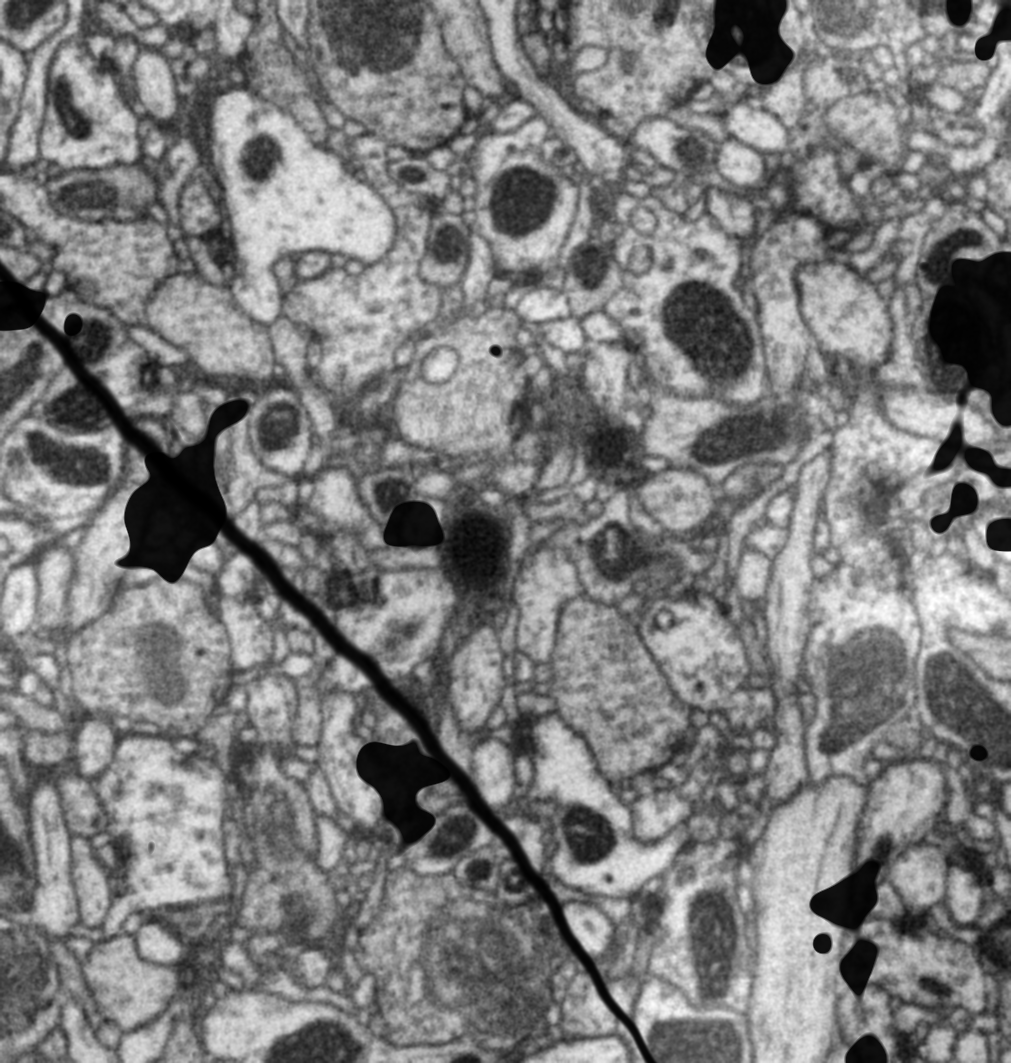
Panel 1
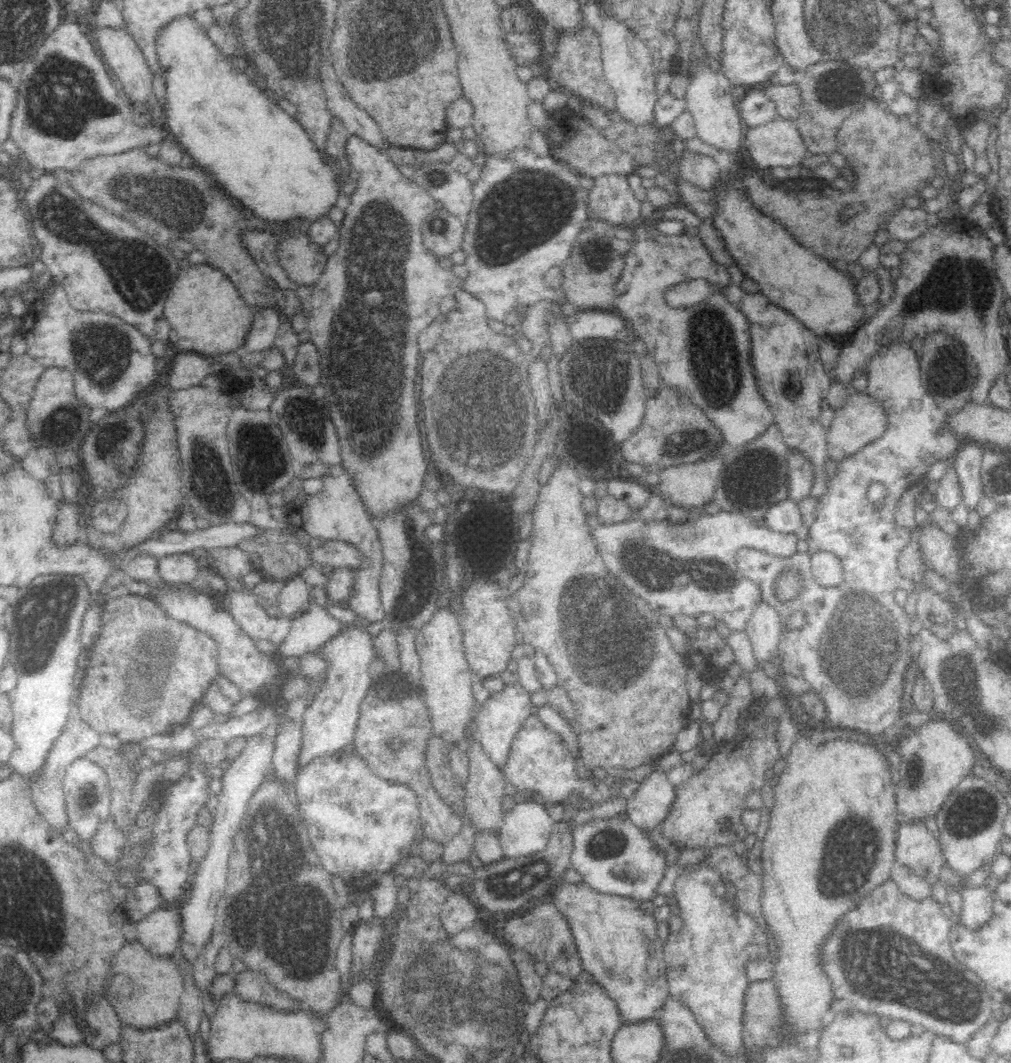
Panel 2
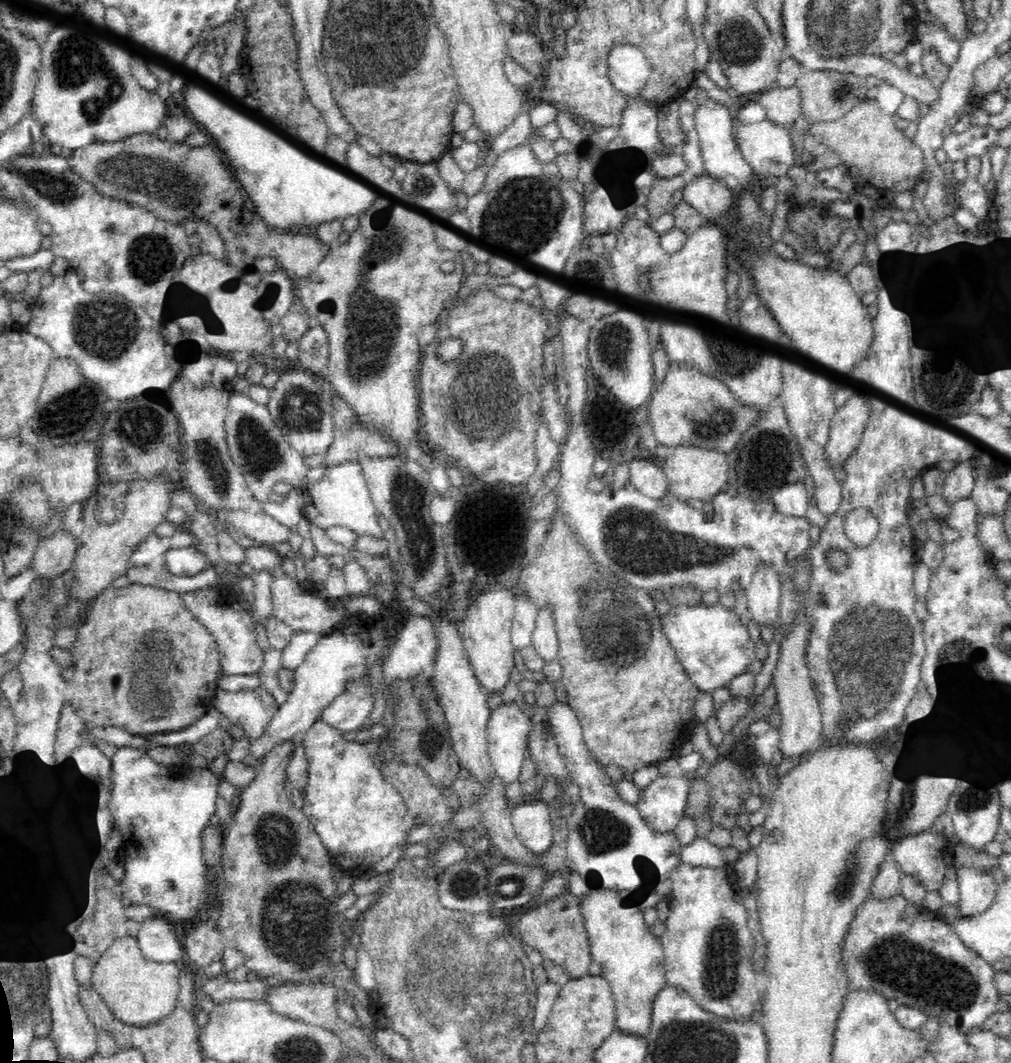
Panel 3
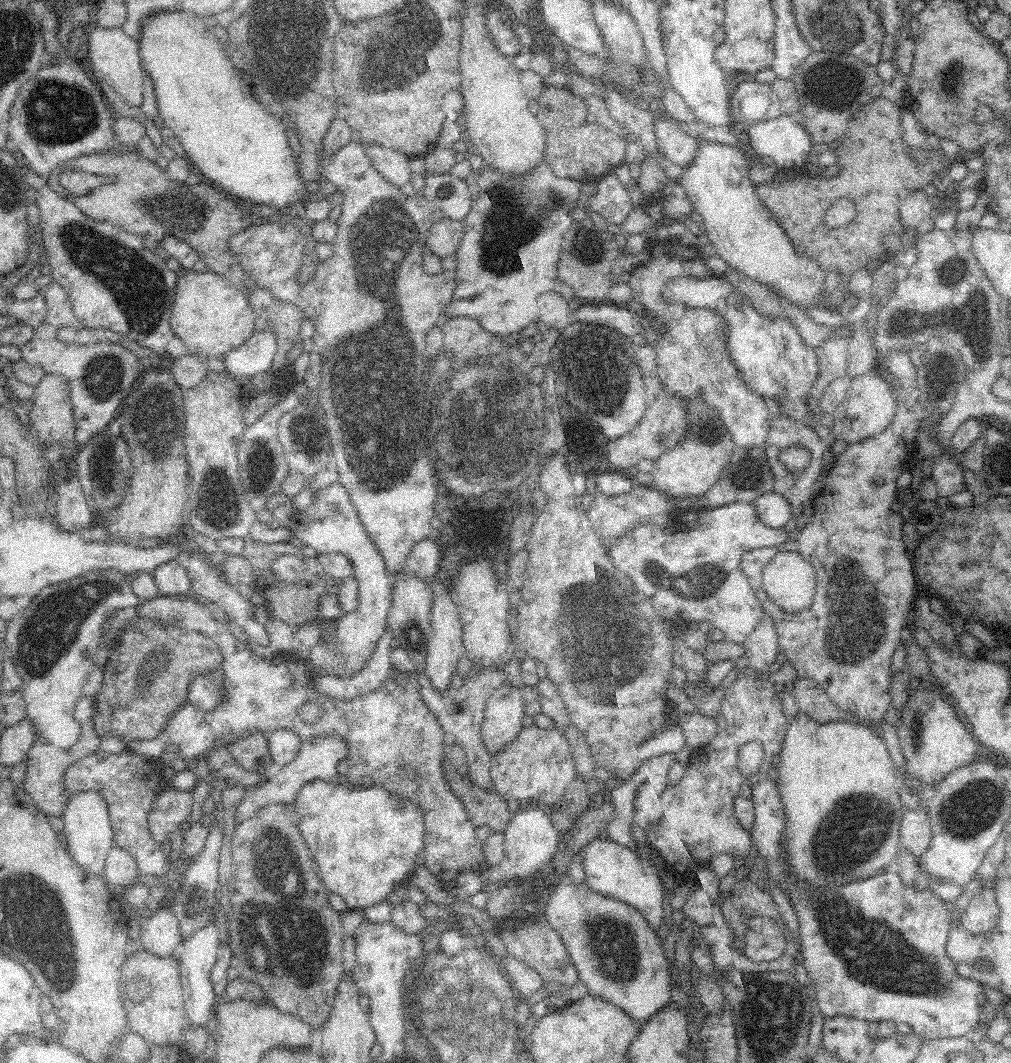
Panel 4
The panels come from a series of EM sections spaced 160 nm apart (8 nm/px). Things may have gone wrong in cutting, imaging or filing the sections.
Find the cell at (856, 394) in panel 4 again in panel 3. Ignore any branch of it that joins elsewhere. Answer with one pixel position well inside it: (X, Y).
(848, 423)

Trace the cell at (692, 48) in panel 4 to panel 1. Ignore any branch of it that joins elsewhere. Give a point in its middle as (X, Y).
(739, 164)

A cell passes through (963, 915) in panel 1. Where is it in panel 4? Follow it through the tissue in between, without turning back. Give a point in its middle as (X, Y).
(983, 914)

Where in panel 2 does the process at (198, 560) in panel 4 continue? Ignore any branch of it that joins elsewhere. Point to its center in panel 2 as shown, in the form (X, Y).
(243, 606)

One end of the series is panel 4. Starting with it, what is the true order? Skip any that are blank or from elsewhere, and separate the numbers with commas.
4, 2, 3, 1

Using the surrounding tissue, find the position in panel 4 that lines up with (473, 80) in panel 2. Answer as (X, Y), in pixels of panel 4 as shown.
(470, 71)

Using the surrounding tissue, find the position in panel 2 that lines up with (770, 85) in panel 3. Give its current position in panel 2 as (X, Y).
(774, 77)

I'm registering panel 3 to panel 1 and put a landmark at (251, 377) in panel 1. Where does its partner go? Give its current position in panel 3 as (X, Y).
(265, 361)

